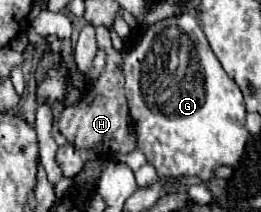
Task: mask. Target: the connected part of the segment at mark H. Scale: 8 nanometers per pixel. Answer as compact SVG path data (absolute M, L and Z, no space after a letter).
M104 26L96 28L96 38L98 38L98 46L102 50L106 50L106 70L102 72L102 76L98 78L96 84L88 86L86 96L70 108L64 108L64 112L60 114L60 134L76 148L92 148L96 154L104 154L104 152L132 152L136 148L136 136L130 134L128 128L128 106L126 106L126 96L124 96L124 76L120 70L122 64L122 56L120 52L116 52L112 48L110 42L110 32Z

